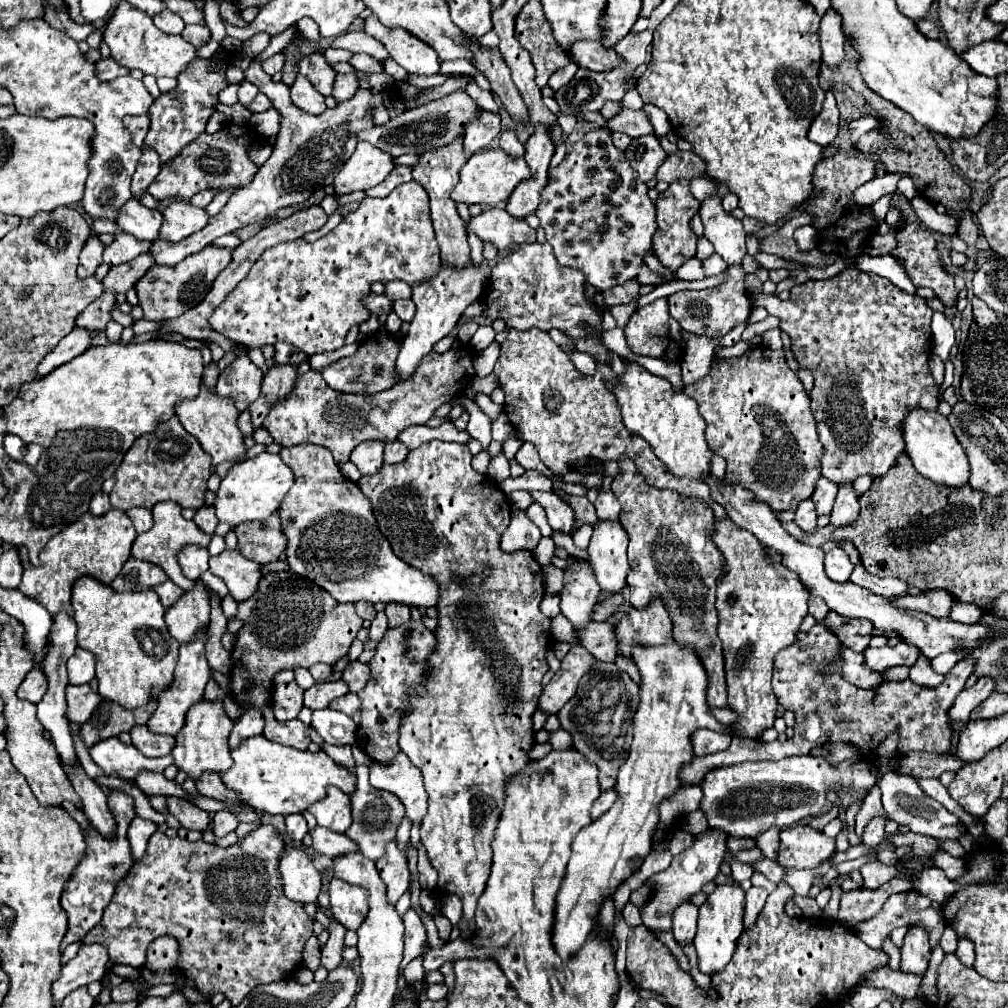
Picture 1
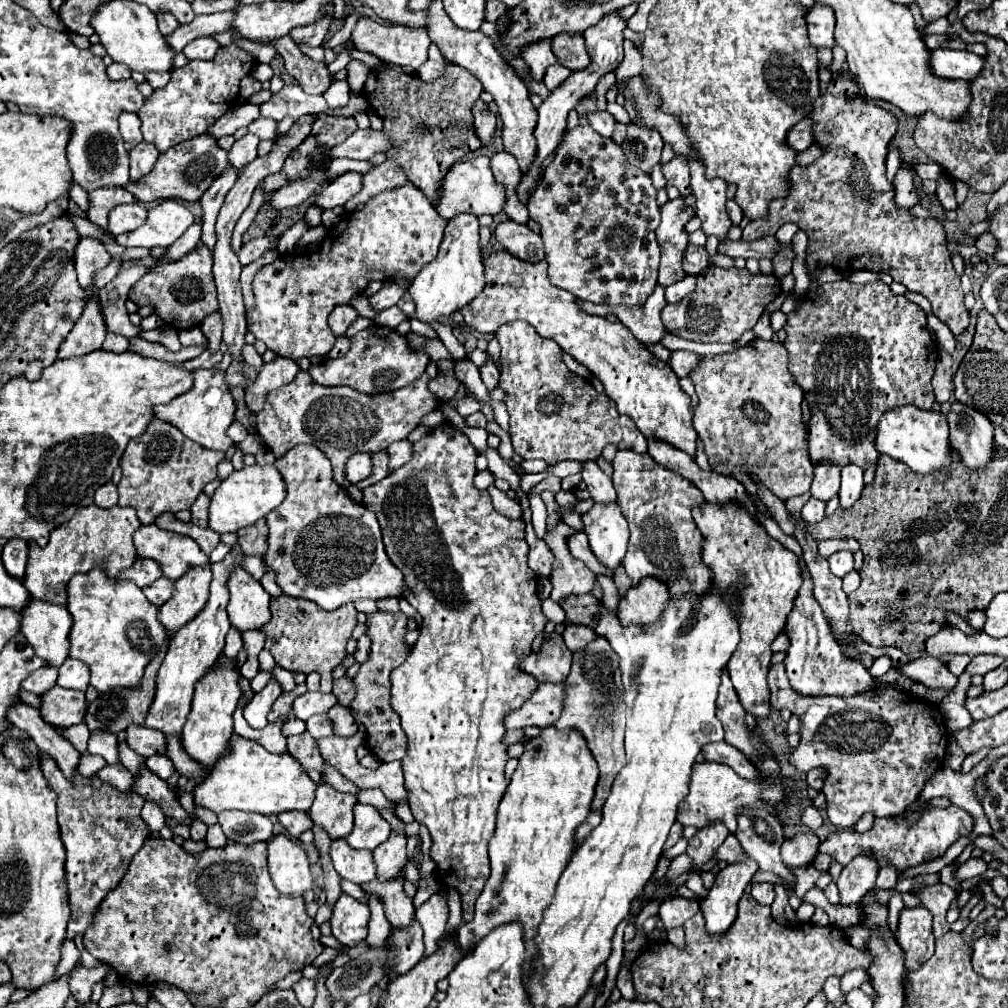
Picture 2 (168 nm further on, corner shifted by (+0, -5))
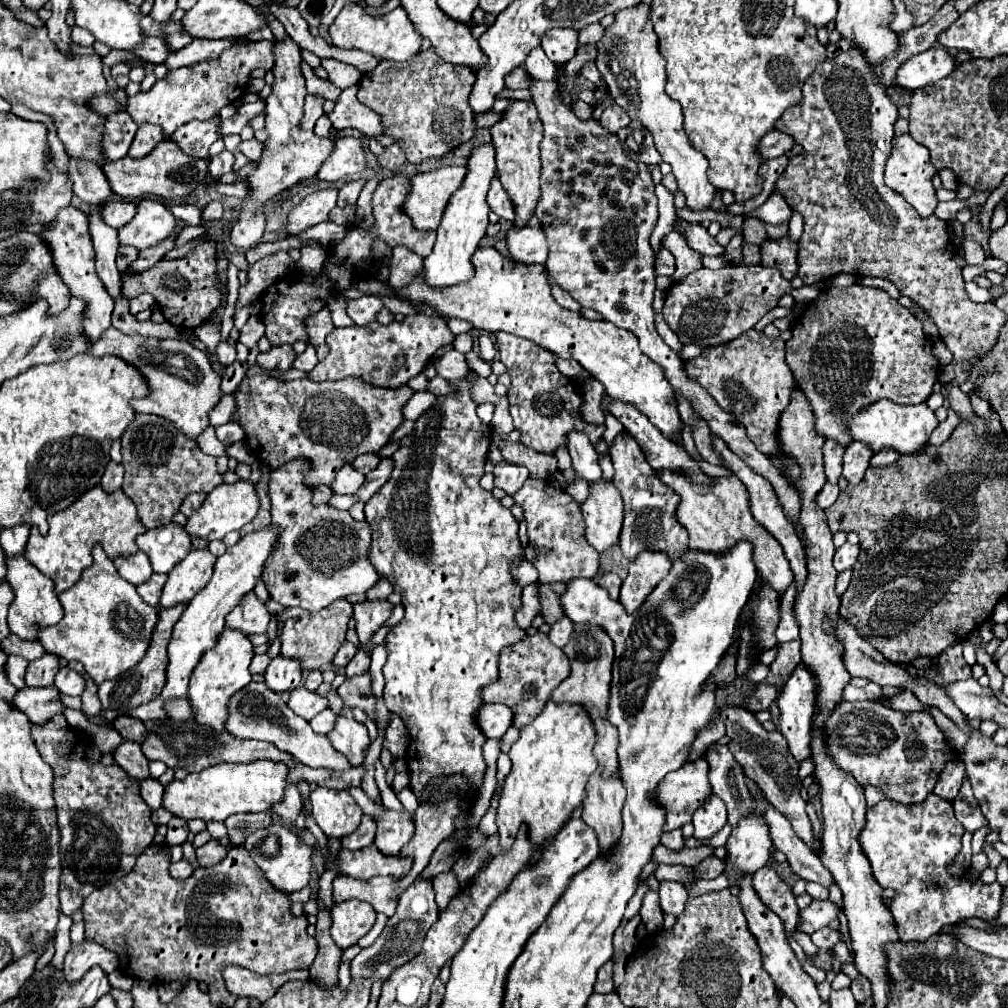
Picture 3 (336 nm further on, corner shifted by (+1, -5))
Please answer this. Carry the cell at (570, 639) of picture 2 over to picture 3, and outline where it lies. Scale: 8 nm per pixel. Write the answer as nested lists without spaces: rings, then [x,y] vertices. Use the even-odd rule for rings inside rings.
[[[563,617],[563,621],[557,621],[555,625],[551,625],[551,641],[559,647],[565,647],[571,639],[571,633],[573,633],[573,621],[569,617]]]

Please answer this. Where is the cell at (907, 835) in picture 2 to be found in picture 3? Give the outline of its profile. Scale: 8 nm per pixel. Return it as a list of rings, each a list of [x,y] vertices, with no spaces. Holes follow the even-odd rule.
[[[931,793],[923,803],[917,805],[901,805],[897,801],[883,799],[873,809],[867,811],[867,823],[859,833],[859,843],[873,867],[873,875],[877,883],[883,889],[893,889],[897,893],[889,909],[895,917],[897,933],[903,943],[925,943],[931,935],[939,933],[943,925],[951,925],[959,919],[981,917],[985,921],[991,921],[997,917],[1001,907],[1001,893],[1003,893],[1003,887],[997,881],[985,885],[983,881],[969,881],[965,877],[953,877],[947,873],[947,865],[961,849],[963,833],[965,829],[957,821],[953,813],[953,805],[935,793]]]

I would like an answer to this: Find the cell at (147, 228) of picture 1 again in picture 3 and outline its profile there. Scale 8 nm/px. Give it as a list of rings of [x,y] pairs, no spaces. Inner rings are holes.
[[[113,199],[103,207],[103,217],[107,225],[111,225],[113,229],[121,229],[123,225],[127,225],[135,217],[135,213],[137,213],[137,205],[125,199]]]

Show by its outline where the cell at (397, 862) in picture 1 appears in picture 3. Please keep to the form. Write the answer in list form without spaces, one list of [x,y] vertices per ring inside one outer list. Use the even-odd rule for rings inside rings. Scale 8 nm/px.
[[[385,811],[383,817],[377,819],[375,847],[385,855],[397,855],[403,849],[403,845],[411,841],[413,831],[415,823],[411,821],[411,815],[407,811]]]

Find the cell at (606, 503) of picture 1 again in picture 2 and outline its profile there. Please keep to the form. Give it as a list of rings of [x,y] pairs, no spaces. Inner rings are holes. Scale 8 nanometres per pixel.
[[[596,461],[582,463],[580,475],[594,501],[600,501],[600,503],[616,501],[616,489],[612,487],[612,479],[608,475],[604,475],[604,471],[596,465]]]

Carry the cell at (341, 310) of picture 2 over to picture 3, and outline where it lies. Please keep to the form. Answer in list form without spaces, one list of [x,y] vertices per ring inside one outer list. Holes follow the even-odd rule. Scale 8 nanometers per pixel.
[[[323,307],[319,313],[315,313],[307,319],[307,333],[311,337],[311,345],[315,345],[315,347],[319,347],[333,329],[335,329],[335,325],[331,321],[329,307]]]

